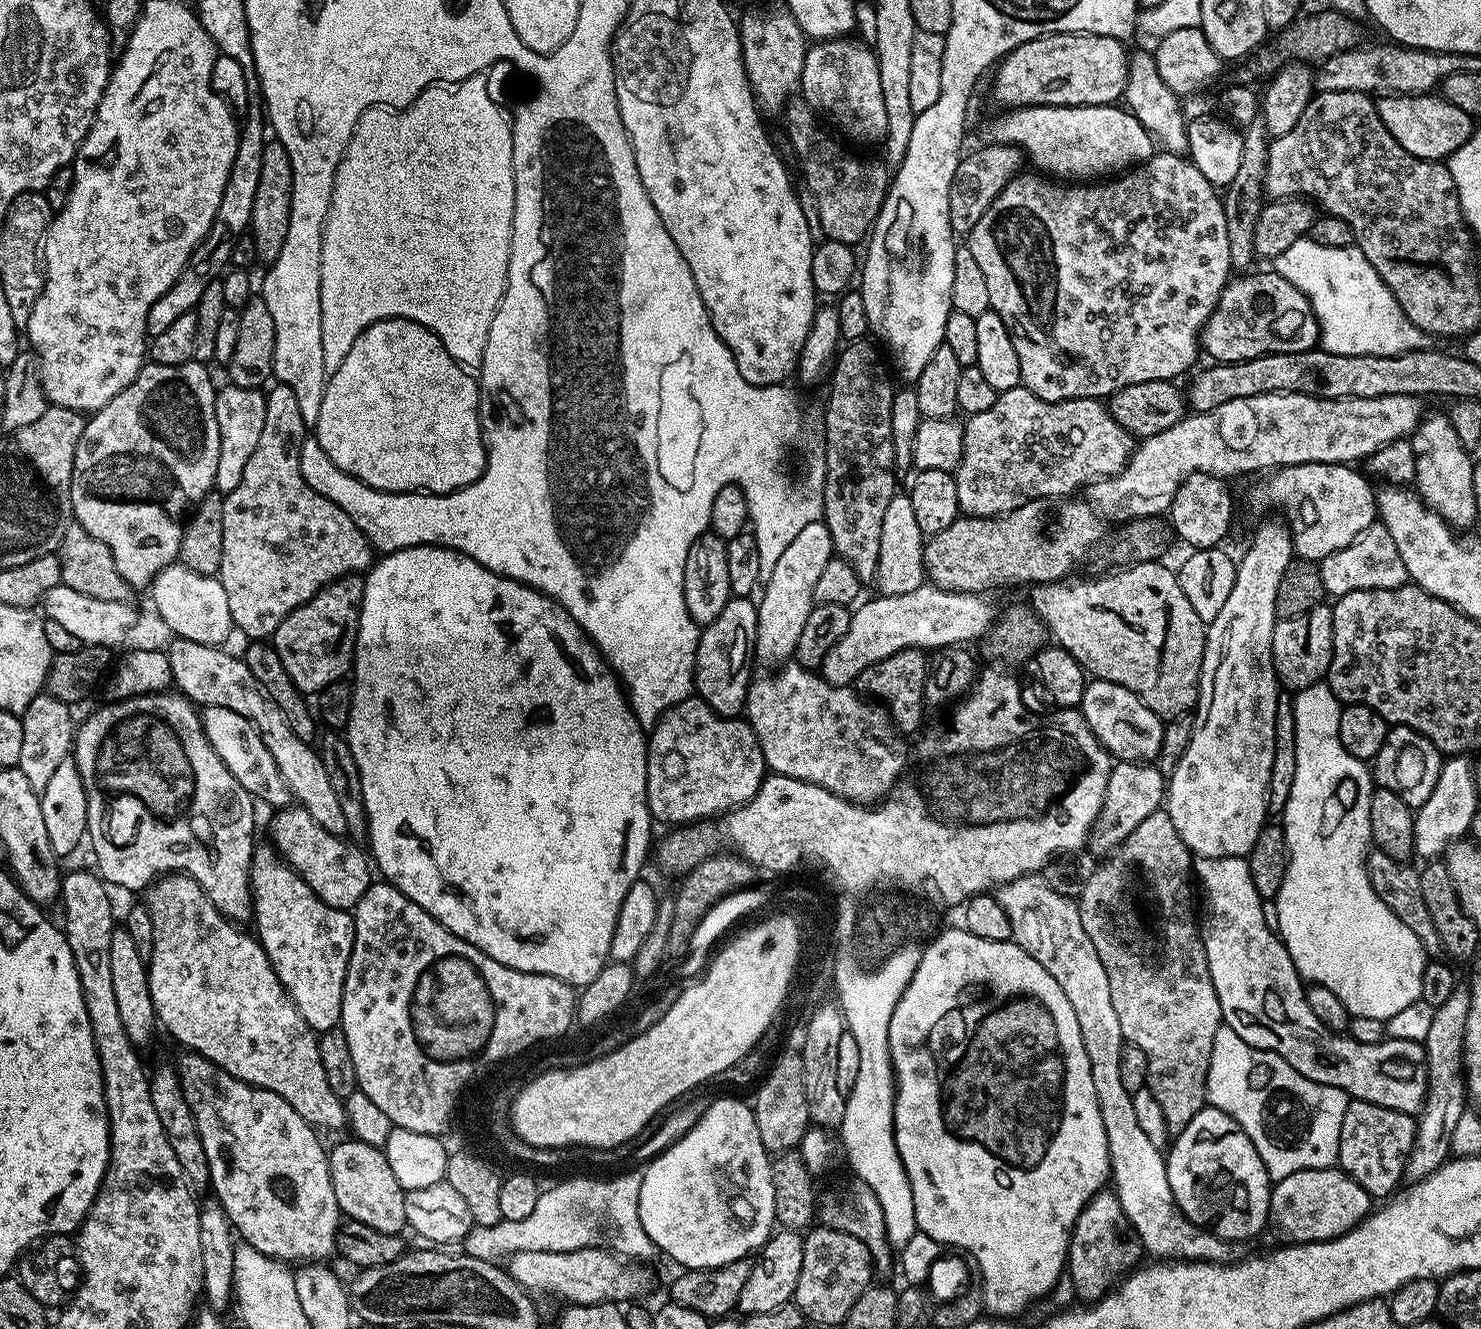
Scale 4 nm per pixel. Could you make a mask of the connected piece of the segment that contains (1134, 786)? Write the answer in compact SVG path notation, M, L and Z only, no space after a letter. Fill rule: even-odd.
M1116 762L1106 782L1106 798L1102 802L1102 810L1092 824L1088 834L1087 851L1092 851L1096 858L1103 858L1120 844L1134 829L1150 818L1165 803L1166 777L1152 762Z

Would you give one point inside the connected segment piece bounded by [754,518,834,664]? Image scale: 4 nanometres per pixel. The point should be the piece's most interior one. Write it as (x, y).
(788, 599)

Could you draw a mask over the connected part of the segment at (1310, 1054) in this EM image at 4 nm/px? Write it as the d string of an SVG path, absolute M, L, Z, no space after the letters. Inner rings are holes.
M1201 856L1195 861L1194 876L1198 881L1198 892L1204 895L1204 912L1199 913L1198 923L1200 926L1200 937L1204 939L1204 953L1206 954L1206 962L1210 966L1210 978L1214 982L1214 990L1218 994L1218 1002L1222 1010L1222 1021L1230 1030L1234 1030L1234 1034L1238 1034L1238 1038L1242 1038L1242 1042L1246 1042L1252 1048L1258 1050L1266 1050L1281 1056L1286 1062L1290 1062L1290 1066L1294 1070L1298 1070L1298 1074L1302 1074L1306 1078L1310 1078L1310 1082L1320 1082L1326 1086L1334 1086L1338 1090L1342 1090L1353 1100L1365 1100L1366 1102L1374 1102L1374 1106L1386 1106L1390 1110L1398 1110L1409 1114L1419 1113L1424 1107L1424 1095L1428 1089L1428 1071L1426 1070L1426 1054L1424 1053L1424 1045L1418 1041L1402 1041L1385 1038L1374 1042L1373 1044L1359 1044L1357 1040L1353 1040L1351 1035L1332 1032L1318 1020L1317 1015L1311 1010L1307 1004L1305 996L1306 984L1302 979L1299 970L1294 966L1294 962L1290 958L1290 954L1286 950L1283 940L1274 931L1273 928L1266 924L1262 916L1263 899L1260 898L1257 890L1254 888L1253 879L1250 876L1250 866L1247 859L1242 856Z

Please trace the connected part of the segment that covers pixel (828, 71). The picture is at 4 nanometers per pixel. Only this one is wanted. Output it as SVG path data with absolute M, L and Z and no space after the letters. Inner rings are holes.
M841 38L813 43L806 54L806 66L802 66L800 92L810 107L817 113L825 112L850 139L876 145L883 141L886 134L886 106L882 103L882 85L878 79L876 53L859 39Z

